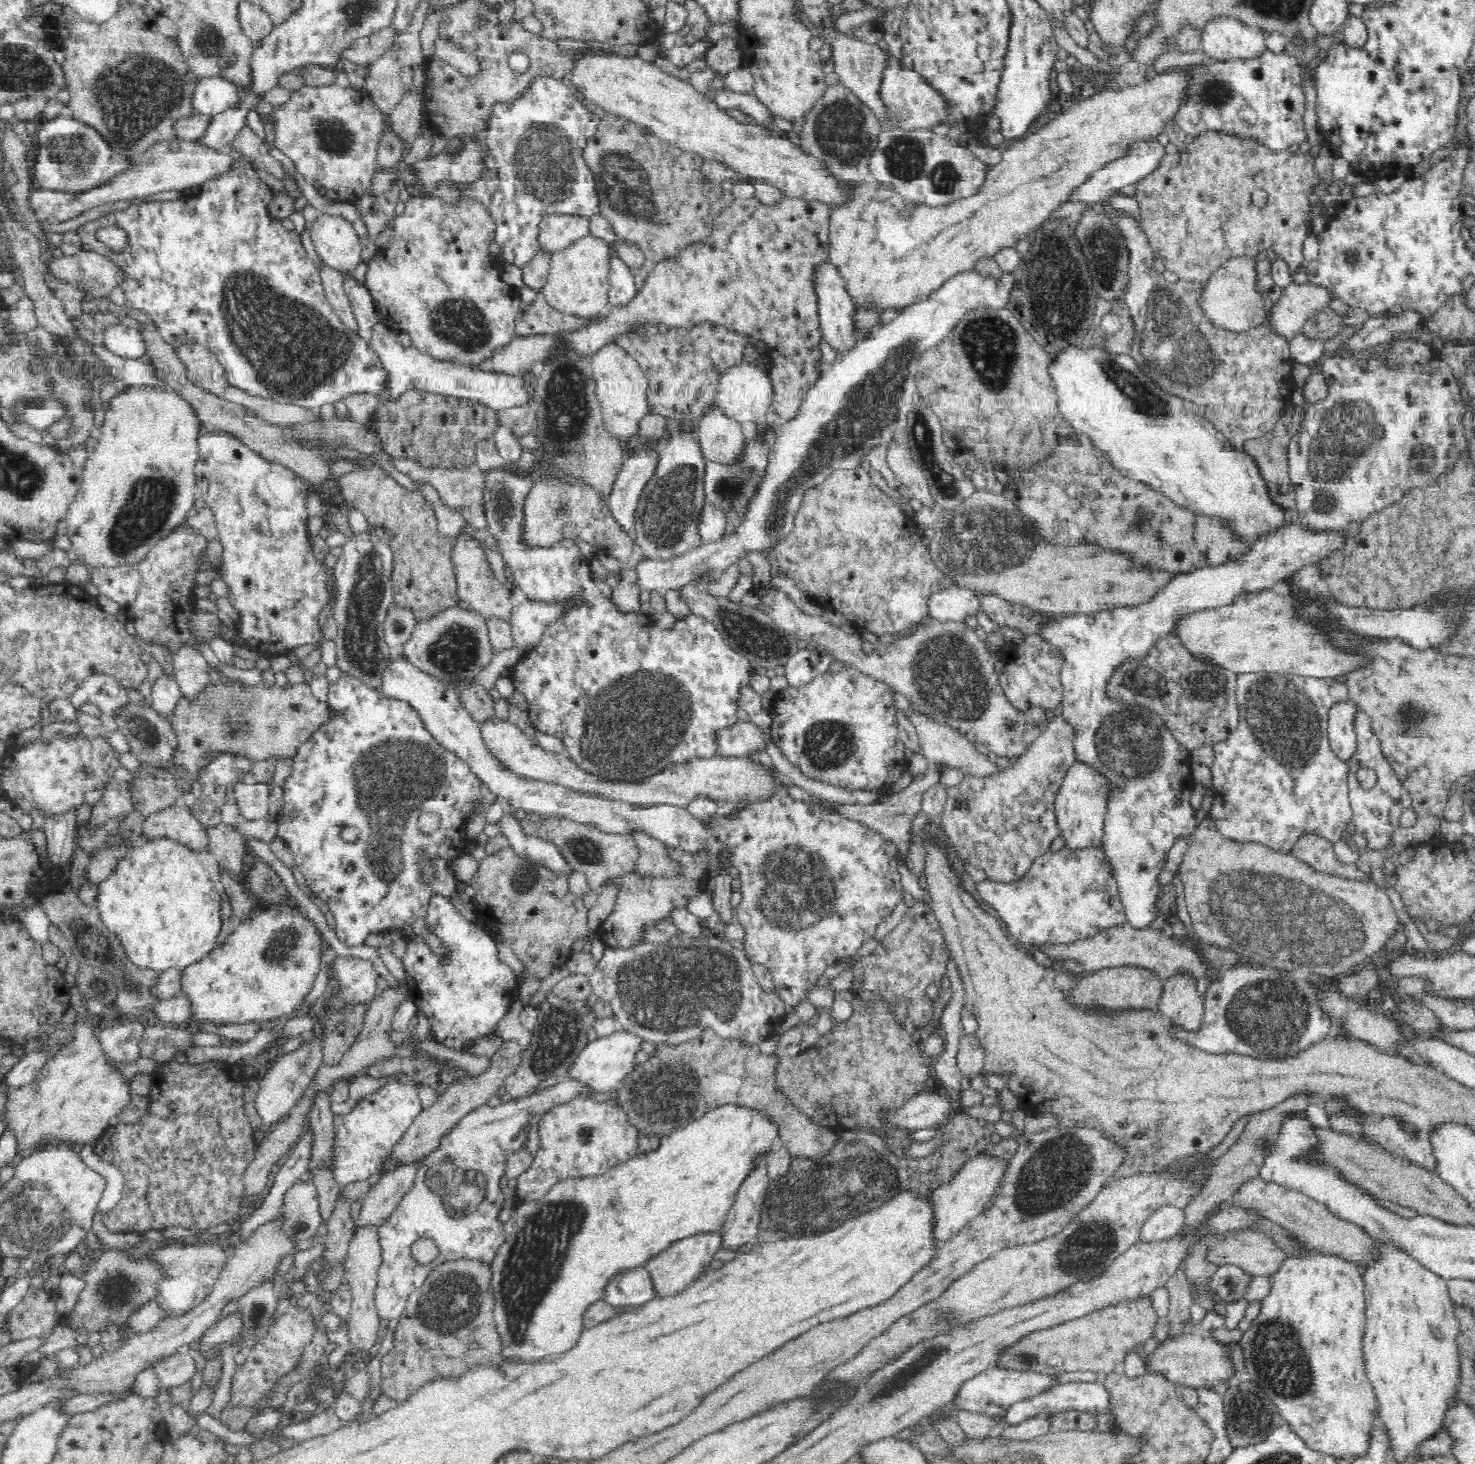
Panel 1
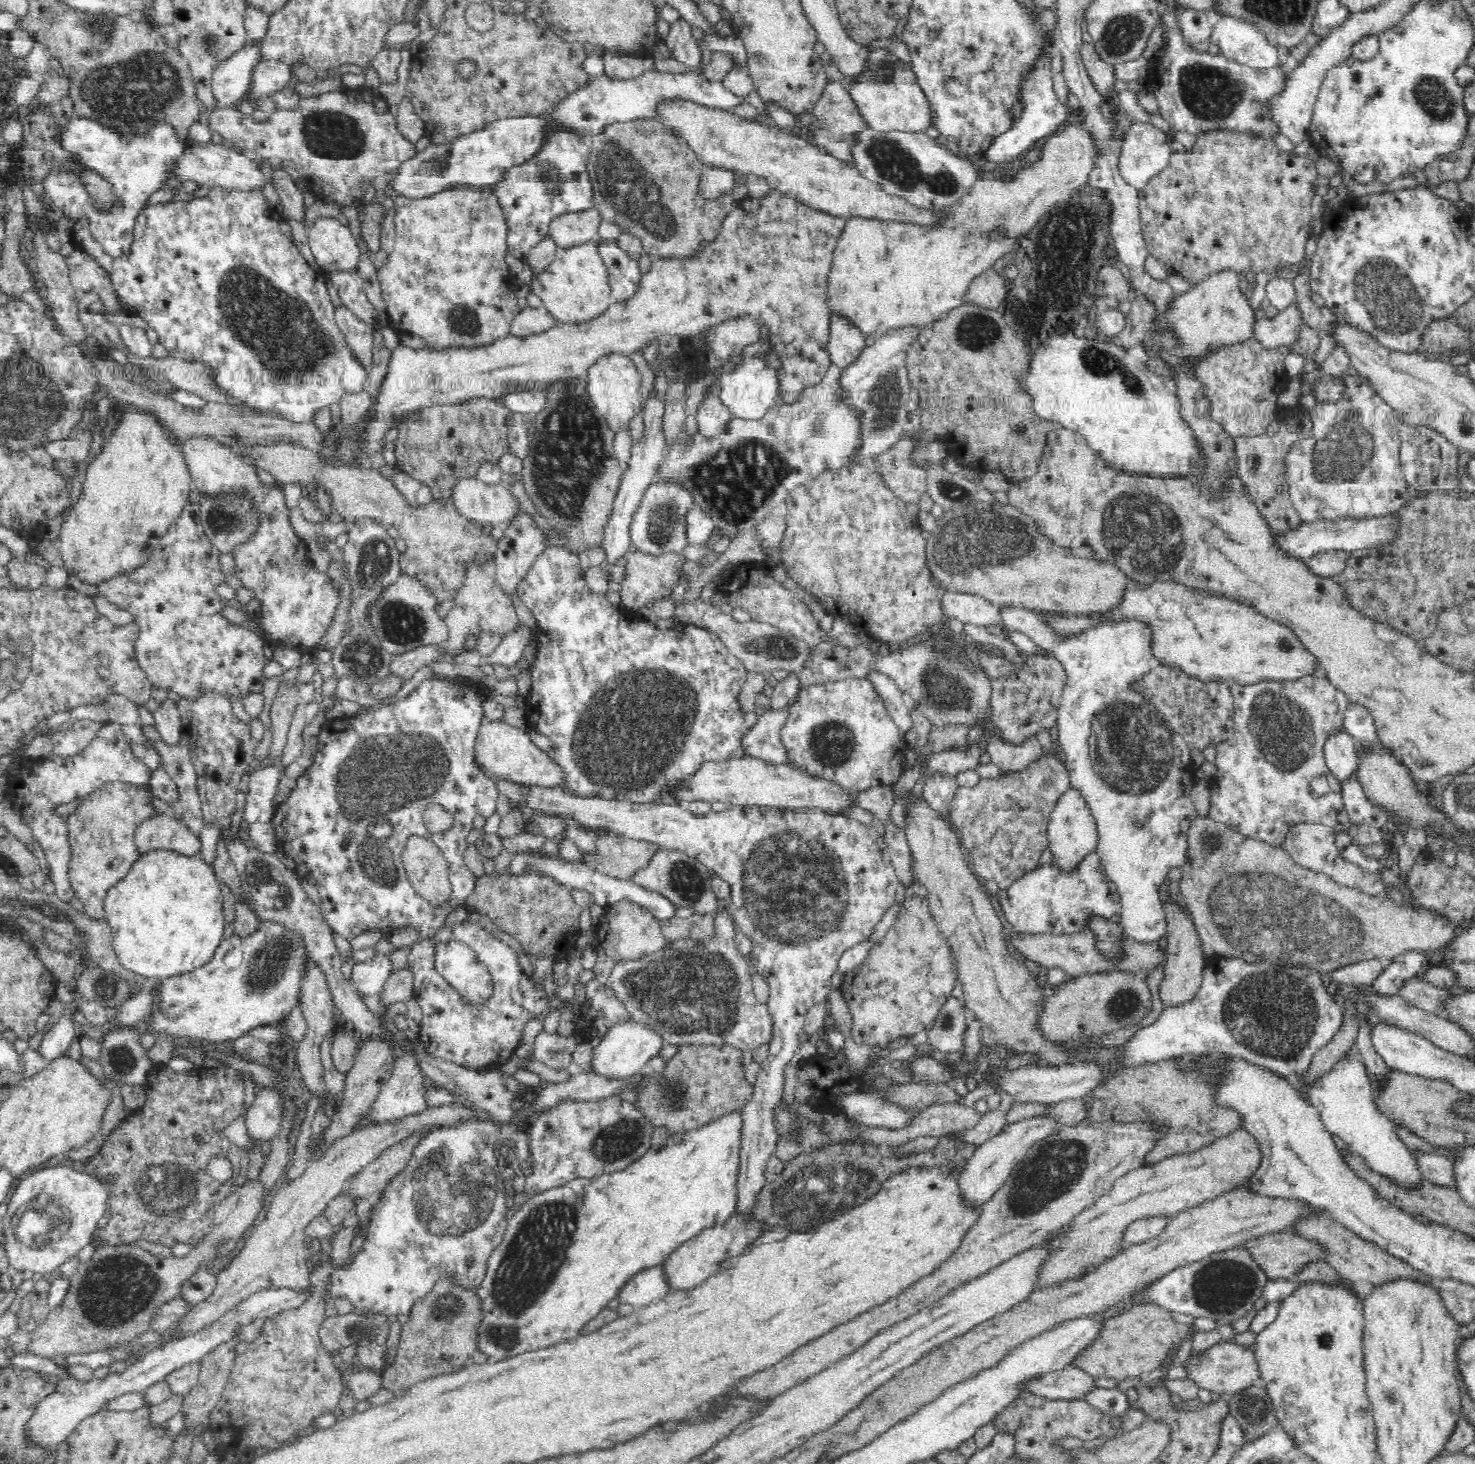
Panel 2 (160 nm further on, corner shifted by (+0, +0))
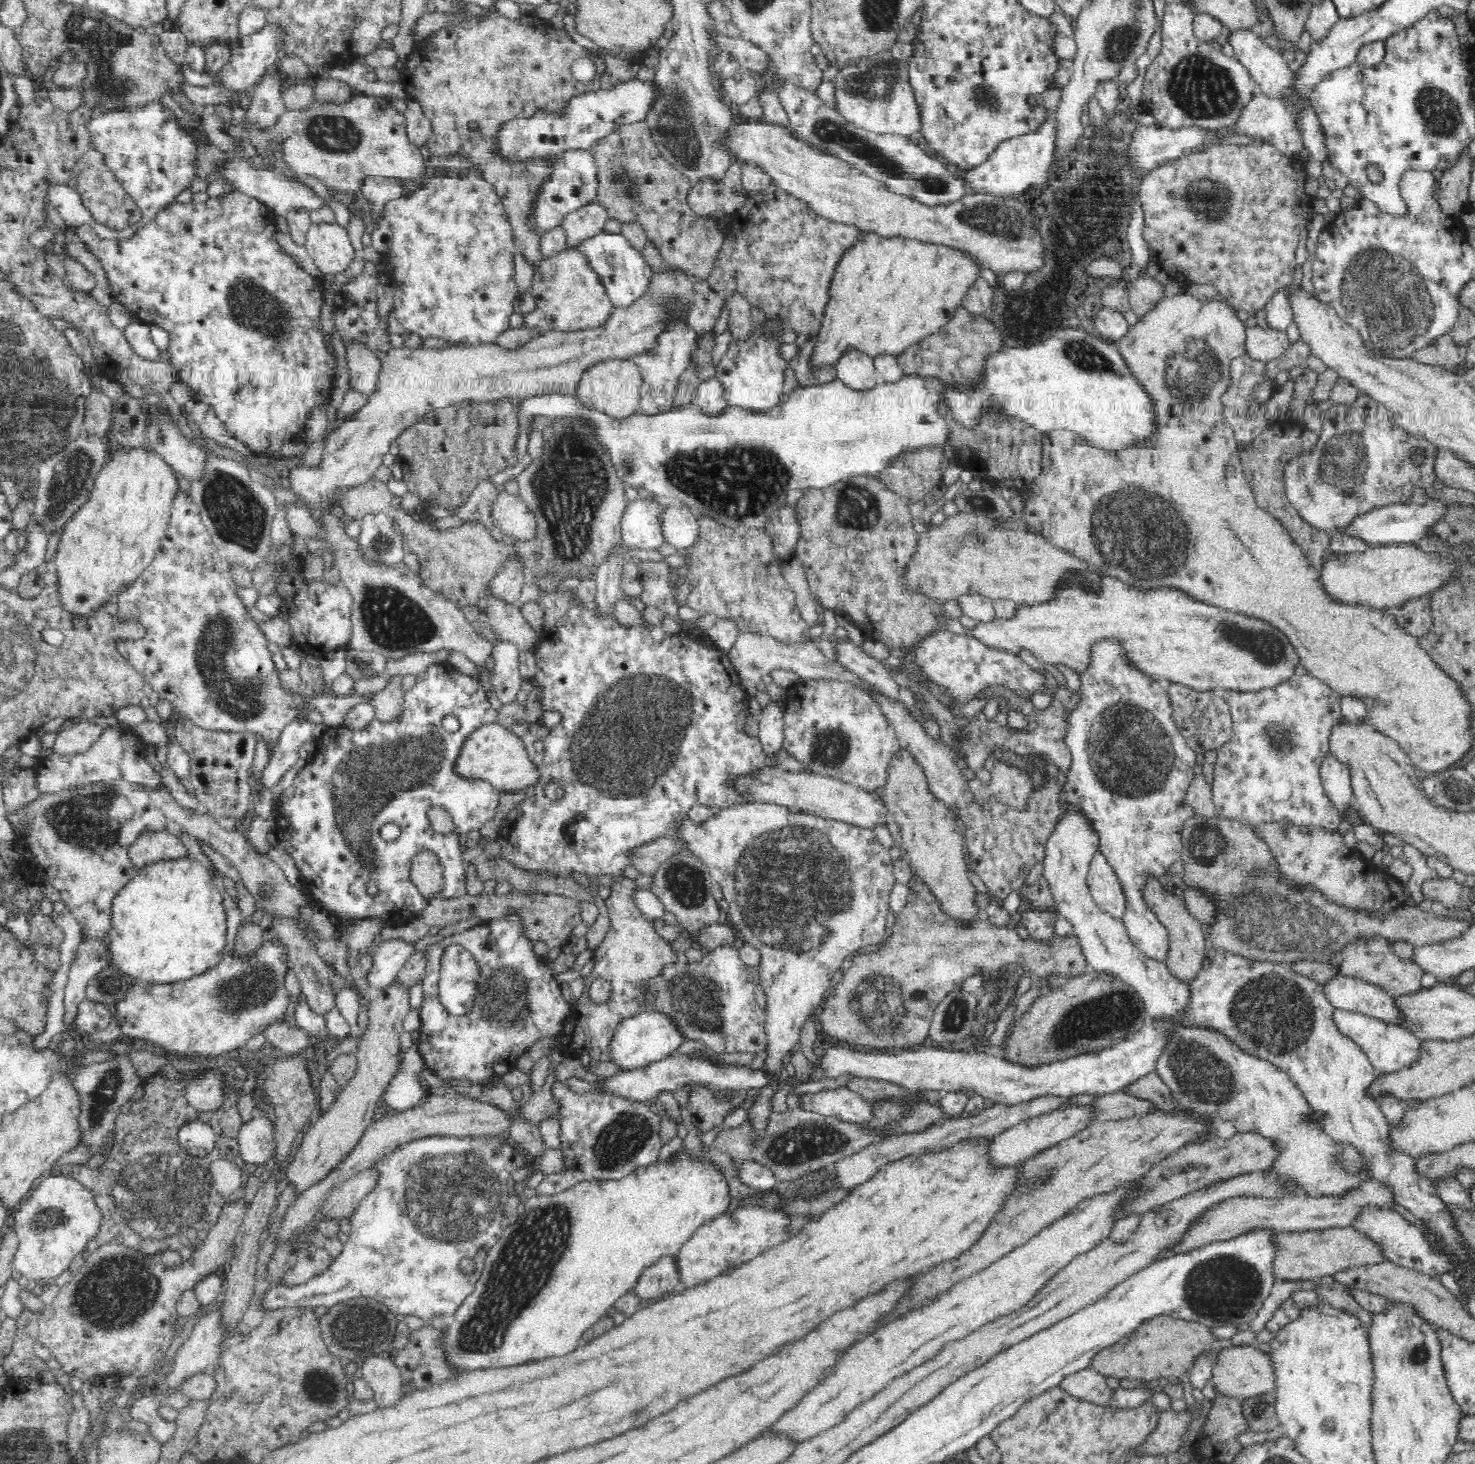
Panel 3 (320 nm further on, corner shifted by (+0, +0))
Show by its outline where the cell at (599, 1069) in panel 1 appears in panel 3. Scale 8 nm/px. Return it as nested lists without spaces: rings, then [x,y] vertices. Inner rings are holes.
[[[645,1010],[636,1016],[621,1020],[614,1029],[610,1039],[610,1061],[614,1062],[620,1070],[630,1071],[659,1062],[669,1055],[677,1052],[684,1042],[681,1032],[669,1021],[666,1015]]]

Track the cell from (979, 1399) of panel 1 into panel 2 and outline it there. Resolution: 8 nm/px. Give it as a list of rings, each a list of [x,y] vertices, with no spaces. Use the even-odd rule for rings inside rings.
[[[1067,1367],[1043,1372],[1035,1377],[1030,1377],[1023,1385],[1024,1395],[1038,1396],[1048,1400],[1080,1401],[1080,1398],[1094,1388],[1098,1383],[1087,1372]]]

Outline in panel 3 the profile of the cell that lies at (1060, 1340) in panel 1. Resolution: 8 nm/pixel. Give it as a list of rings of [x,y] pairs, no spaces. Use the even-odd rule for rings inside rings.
[[[1158,1315],[1142,1321],[1126,1335],[1126,1344],[1120,1342],[1103,1348],[1091,1358],[1090,1368],[1108,1378],[1133,1378],[1157,1383],[1160,1377],[1182,1376],[1187,1374],[1192,1361],[1202,1352],[1214,1355],[1212,1344],[1217,1338],[1206,1325],[1175,1319],[1170,1315]]]

